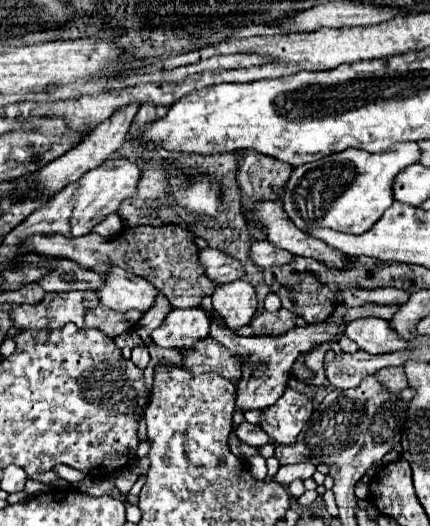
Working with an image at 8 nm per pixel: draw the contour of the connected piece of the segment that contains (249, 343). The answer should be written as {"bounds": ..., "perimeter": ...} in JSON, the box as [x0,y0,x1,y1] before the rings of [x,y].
{"bounds":[210,304,400,410],"perimeter":[[[368,304],[368,306],[362,306],[362,308],[348,308],[346,314],[344,314],[344,320],[342,324],[334,324],[332,318],[326,318],[324,322],[316,322],[316,324],[308,324],[304,328],[292,328],[288,332],[284,332],[282,336],[274,338],[274,336],[254,336],[254,338],[244,338],[244,336],[238,336],[236,332],[224,328],[220,324],[220,320],[216,316],[210,314],[210,336],[220,342],[222,346],[226,346],[232,354],[236,356],[242,356],[246,362],[250,364],[244,364],[244,372],[242,372],[242,378],[238,380],[238,390],[236,390],[236,410],[258,410],[258,408],[268,408],[272,406],[286,390],[288,386],[288,380],[292,376],[292,366],[294,362],[298,360],[298,356],[310,352],[314,346],[320,346],[324,342],[330,342],[330,340],[336,340],[340,334],[344,334],[346,330],[346,324],[358,320],[358,318],[370,318],[370,316],[376,316],[376,318],[392,318],[396,312],[398,312],[400,306],[382,306],[382,304]]]}

